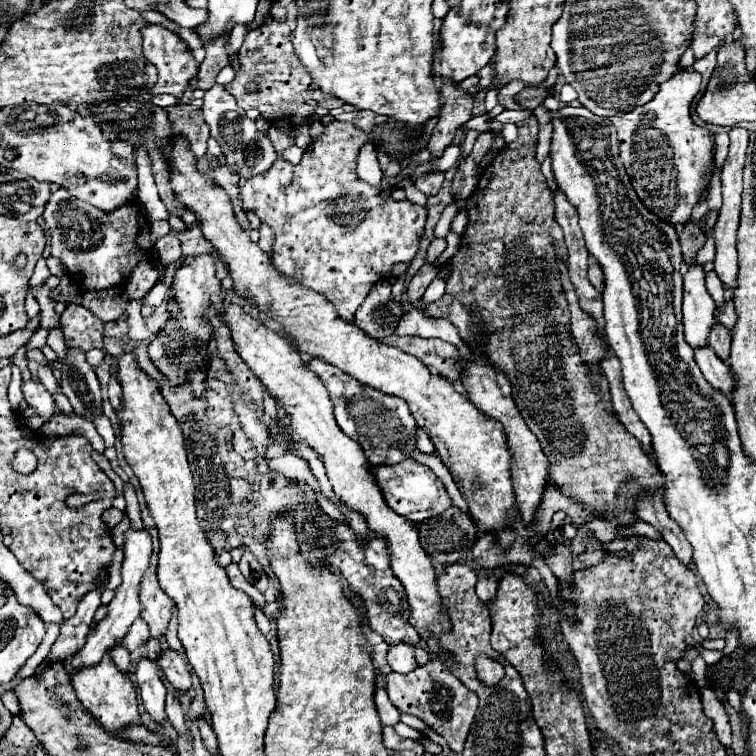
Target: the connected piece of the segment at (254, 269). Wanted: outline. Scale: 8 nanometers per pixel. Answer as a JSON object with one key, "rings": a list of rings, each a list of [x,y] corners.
{"rings":[[[174,137],[170,169],[176,195],[188,209],[198,215],[204,237],[218,249],[220,257],[228,261],[228,271],[234,279],[234,291],[248,301],[254,301],[260,311],[272,307],[274,319],[278,319],[296,339],[300,351],[336,365],[344,373],[366,385],[372,385],[378,391],[402,397],[410,405],[416,423],[430,435],[436,453],[442,457],[462,497],[468,501],[468,509],[476,527],[484,533],[490,533],[502,549],[510,549],[516,531],[512,525],[508,525],[508,511],[516,509],[516,493],[512,487],[510,471],[512,453],[506,445],[506,433],[502,425],[476,409],[476,405],[460,395],[448,379],[432,375],[430,369],[424,367],[416,357],[368,337],[354,323],[344,323],[336,309],[324,301],[324,297],[280,275],[276,267],[270,265],[268,255],[256,243],[252,243],[248,233],[244,233],[236,223],[230,199],[224,189],[214,185],[208,175],[198,173],[196,157],[184,139]]]}

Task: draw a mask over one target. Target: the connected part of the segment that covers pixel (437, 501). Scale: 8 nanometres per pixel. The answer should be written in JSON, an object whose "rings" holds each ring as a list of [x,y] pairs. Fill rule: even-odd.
{"rings":[[[406,459],[402,463],[396,465],[380,465],[380,467],[372,467],[372,475],[376,479],[376,485],[380,487],[386,503],[400,513],[402,517],[406,517],[408,521],[420,523],[428,517],[440,515],[444,513],[444,509],[448,509],[452,505],[444,483],[434,475],[434,471],[426,465],[420,465],[412,459]]]}

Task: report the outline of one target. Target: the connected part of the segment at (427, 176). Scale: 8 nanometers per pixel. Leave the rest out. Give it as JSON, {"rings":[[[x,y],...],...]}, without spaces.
{"rings":[[[432,169],[416,179],[415,187],[430,197],[442,188],[444,180],[444,172]]]}

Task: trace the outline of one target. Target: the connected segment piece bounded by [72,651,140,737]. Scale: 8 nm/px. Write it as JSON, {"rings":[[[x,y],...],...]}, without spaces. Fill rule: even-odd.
{"rings":[[[108,651],[104,653],[104,657],[100,659],[98,665],[74,669],[72,671],[72,685],[74,685],[76,695],[82,701],[82,705],[94,715],[94,719],[108,733],[118,737],[118,729],[122,729],[124,725],[140,723],[140,713],[138,713],[138,703],[136,703],[136,687],[130,681],[130,677],[116,667],[116,663],[112,661]]]}

